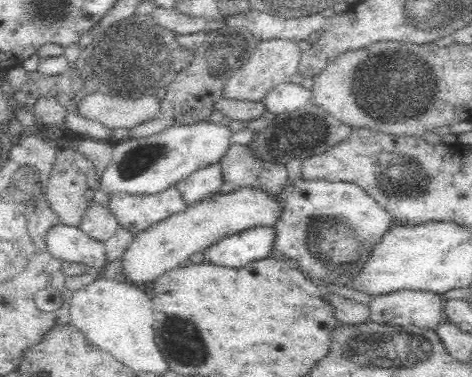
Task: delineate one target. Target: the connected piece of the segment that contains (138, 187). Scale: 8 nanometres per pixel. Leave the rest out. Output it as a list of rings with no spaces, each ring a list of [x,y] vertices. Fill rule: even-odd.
[[[207,120],[175,125],[145,138],[125,138],[125,142],[112,146],[112,159],[99,177],[100,194],[157,194],[171,188],[192,172],[219,162],[233,144],[231,134],[229,125]]]

